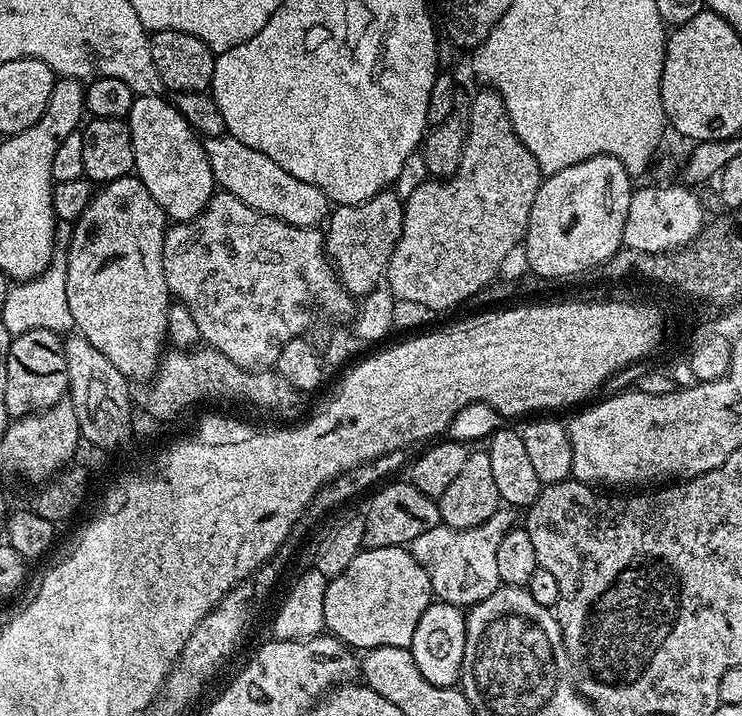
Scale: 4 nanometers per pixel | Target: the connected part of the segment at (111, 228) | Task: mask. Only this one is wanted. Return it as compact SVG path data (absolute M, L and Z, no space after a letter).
M133 174L103 185L71 228L72 241L66 247L66 302L70 302L75 331L101 351L129 382L151 381L160 366L168 335L170 293L162 270L164 211L150 198L150 190L146 190L140 177Z

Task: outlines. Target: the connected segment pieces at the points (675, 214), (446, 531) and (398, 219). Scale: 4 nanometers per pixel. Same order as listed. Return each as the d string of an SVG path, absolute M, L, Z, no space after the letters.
M680 182L656 187L660 188L637 187L633 191L630 210L626 210L623 247L646 251L650 255L673 253L687 248L703 230L706 223L704 204L692 193L695 191L691 187Z
M502 506L482 526L473 528L447 528L439 524L426 534L418 534L410 545L413 558L424 567L430 578L433 597L437 601L452 604L455 608L467 609L469 606L490 598L502 586L498 574L498 546L502 538L517 523L517 513L511 507Z
M385 190L361 204L341 204L331 209L324 232L324 251L344 291L363 298L385 279L388 263L404 225L404 200Z

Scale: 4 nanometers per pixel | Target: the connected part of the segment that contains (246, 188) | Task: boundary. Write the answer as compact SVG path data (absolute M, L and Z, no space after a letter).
M210 136L203 141L203 145L217 185L246 202L246 206L299 228L315 228L325 223L330 201L318 186L310 186L310 182L294 178L294 174L282 170L274 158L266 158L266 154L238 142L238 138L233 136Z

